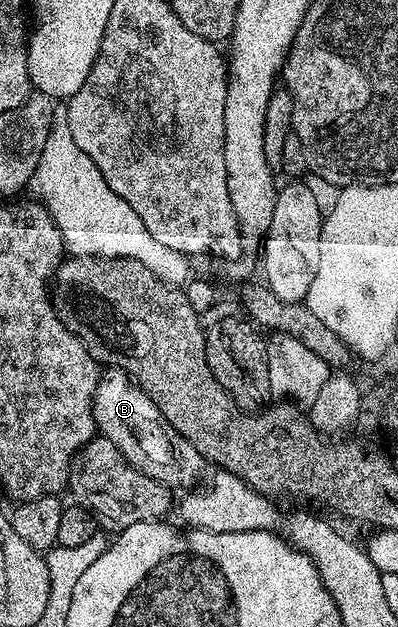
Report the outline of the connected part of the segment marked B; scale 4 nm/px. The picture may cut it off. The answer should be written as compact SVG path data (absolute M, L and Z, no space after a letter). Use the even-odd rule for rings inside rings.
M107 368L98 382L94 396L94 423L97 432L120 450L129 465L136 466L141 473L147 473L161 485L174 487L178 477L192 476L194 464L199 464L199 455L188 439L184 439L170 426L156 403L152 403L138 382L123 369Z

